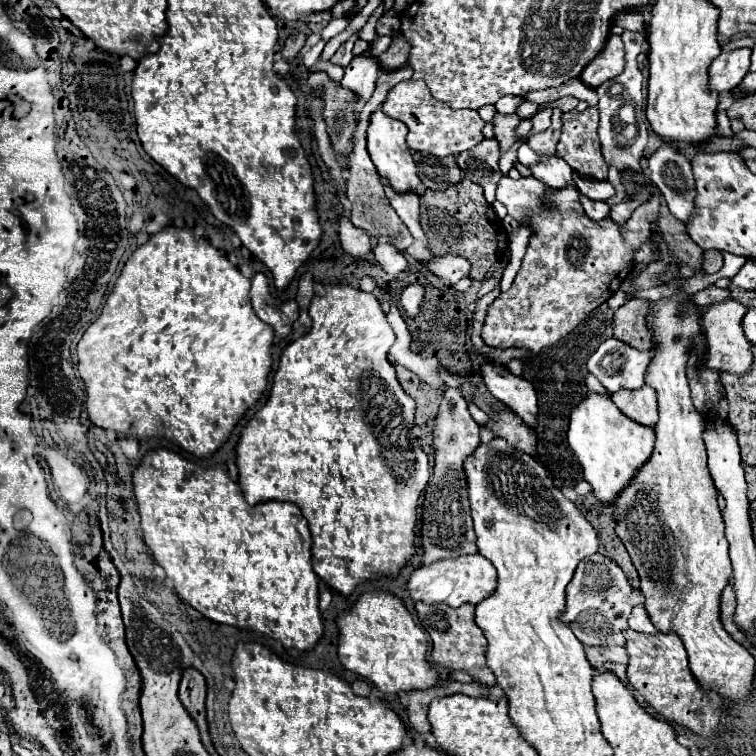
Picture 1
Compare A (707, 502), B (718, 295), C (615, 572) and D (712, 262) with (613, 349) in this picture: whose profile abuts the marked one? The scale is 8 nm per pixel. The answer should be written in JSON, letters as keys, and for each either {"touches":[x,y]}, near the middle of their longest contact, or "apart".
{"A":{"touches":[648,366]},"B":"apart","C":"apart","D":"apart"}

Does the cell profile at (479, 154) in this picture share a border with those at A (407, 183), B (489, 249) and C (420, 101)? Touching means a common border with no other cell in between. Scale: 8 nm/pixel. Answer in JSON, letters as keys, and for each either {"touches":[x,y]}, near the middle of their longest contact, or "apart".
{"A":"apart","B":{"touches":[480,187]},"C":{"touches":[472,148]}}

